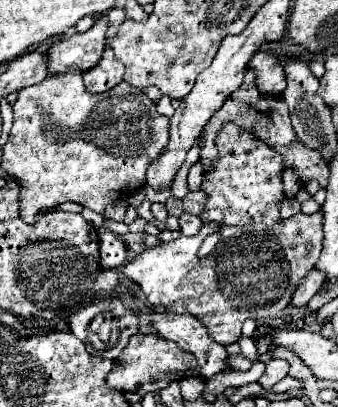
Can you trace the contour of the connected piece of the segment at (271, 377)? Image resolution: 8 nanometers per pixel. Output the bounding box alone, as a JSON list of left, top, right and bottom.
[257,359,289,389]

